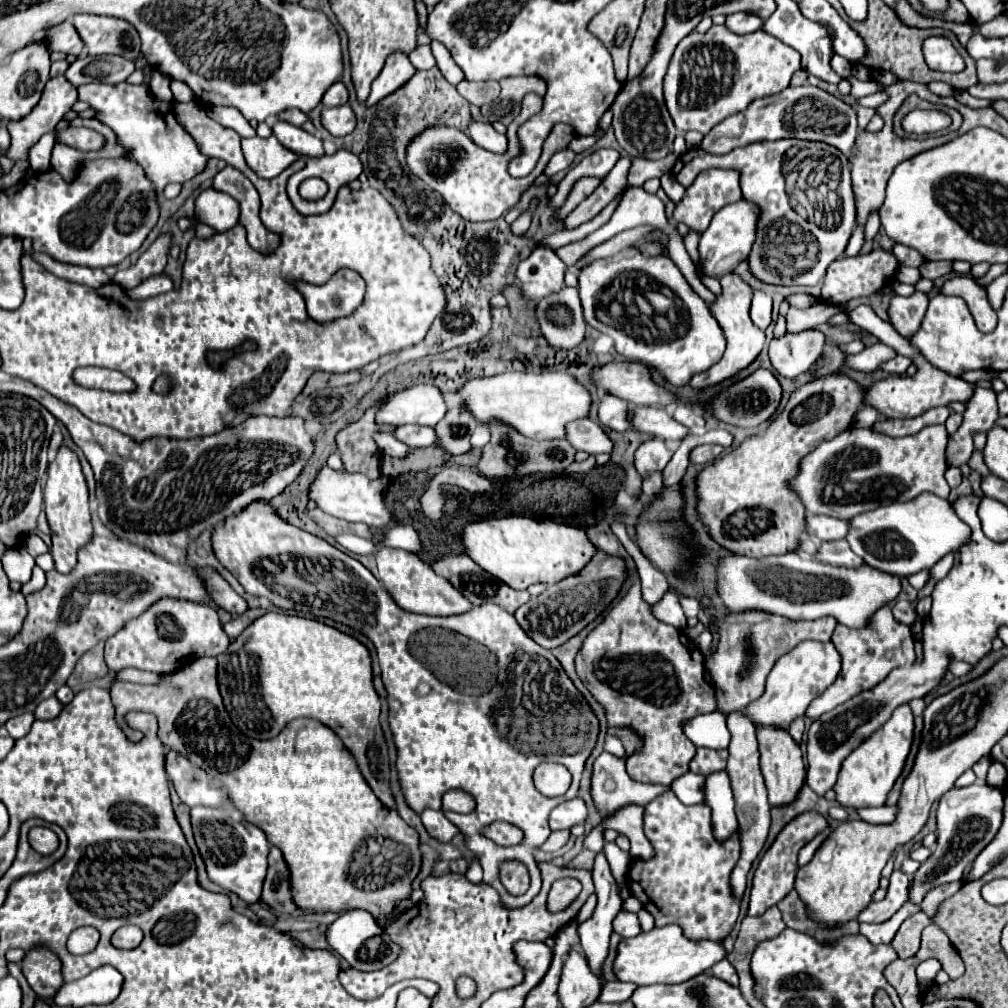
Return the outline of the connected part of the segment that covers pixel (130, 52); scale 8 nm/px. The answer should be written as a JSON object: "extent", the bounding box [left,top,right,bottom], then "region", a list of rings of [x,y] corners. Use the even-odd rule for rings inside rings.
{"extent":[72,15,152,85],"region":[[[74,15],[72,21],[88,55],[122,55],[142,69],[144,83],[150,85],[152,67],[140,49],[138,31],[128,21],[100,15]]]}

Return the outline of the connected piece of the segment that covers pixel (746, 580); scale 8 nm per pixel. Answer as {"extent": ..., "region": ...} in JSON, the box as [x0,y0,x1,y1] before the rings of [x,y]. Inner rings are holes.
{"extent":[716,553,902,629],"region":[[[798,553],[764,559],[726,555],[718,557],[716,561],[716,591],[720,603],[726,607],[726,615],[764,611],[790,621],[834,617],[840,625],[850,629],[864,629],[880,607],[892,603],[900,595],[902,579],[868,565],[858,569],[832,567],[816,563],[814,559],[804,559]]]}

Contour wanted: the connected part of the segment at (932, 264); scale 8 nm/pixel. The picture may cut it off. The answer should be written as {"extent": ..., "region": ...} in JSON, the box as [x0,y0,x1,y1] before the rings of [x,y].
{"extent":[920,261,952,279],"region":[[[924,261],[920,267],[920,275],[924,279],[938,279],[952,273],[952,261]]]}

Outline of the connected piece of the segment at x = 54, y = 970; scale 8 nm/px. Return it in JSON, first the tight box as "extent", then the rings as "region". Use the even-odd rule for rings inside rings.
{"extent":[22,947,64,997],"region":[[[42,947],[26,953],[22,961],[22,973],[40,997],[52,997],[64,983],[60,979],[60,961]]]}

